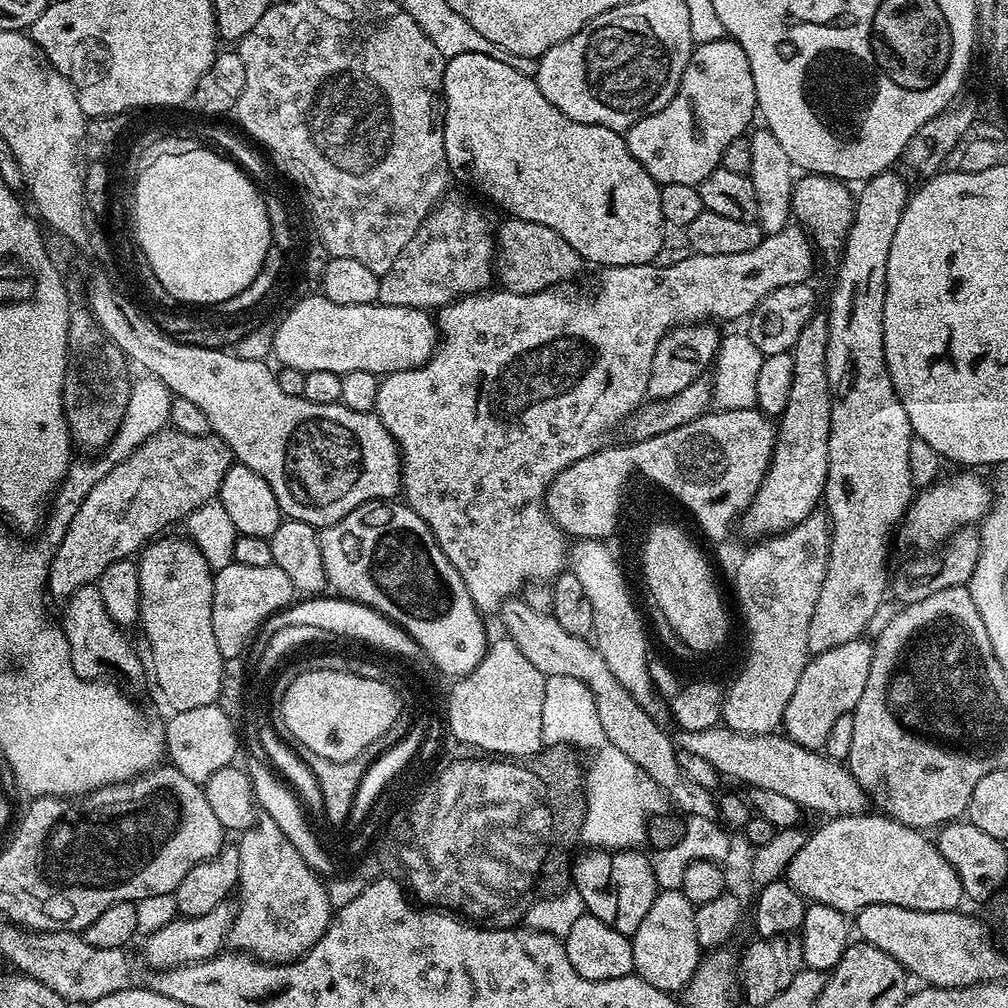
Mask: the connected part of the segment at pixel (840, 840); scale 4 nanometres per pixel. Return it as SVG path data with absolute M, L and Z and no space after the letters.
M887 814L880 816L833 816L825 819L824 825L809 835L802 850L794 854L788 864L786 879L805 901L834 906L834 910L855 914L871 904L902 906L906 910L923 912L954 912L965 899L964 887L954 866L940 853L939 847L927 840L918 828L899 824Z

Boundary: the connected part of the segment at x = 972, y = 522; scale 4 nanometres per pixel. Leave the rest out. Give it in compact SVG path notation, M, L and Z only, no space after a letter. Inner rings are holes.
M956 470L953 476L945 475L935 484L915 493L912 505L898 529L899 535L904 535L904 540L910 547L921 548L921 553L924 554L931 553L960 528L976 526L983 521L988 509L992 507L994 492L989 481L987 484L982 477L976 475L980 474L972 470Z

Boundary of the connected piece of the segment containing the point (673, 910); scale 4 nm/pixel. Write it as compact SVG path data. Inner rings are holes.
M660 890L654 898L654 906L642 918L642 926L630 937L634 950L634 972L650 986L669 994L687 988L702 959L698 934L694 930L695 907L680 890Z

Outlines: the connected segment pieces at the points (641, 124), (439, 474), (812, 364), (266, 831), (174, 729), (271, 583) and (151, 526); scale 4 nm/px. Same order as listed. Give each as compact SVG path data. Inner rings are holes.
M723 39L697 43L674 98L662 110L644 116L626 130L630 154L661 186L699 186L720 167L722 150L753 127L752 115L755 117L758 109L746 50L737 40Z
M787 226L777 233L765 235L754 246L754 250L745 250L742 254L710 254L709 256L690 255L684 262L675 263L669 268L660 268L655 262L638 266L614 266L605 268L599 274L596 284L584 288L580 293L549 290L538 294L514 294L503 290L485 290L472 296L461 296L445 304L438 312L439 340L435 352L422 366L390 372L380 381L375 413L386 426L386 430L396 440L400 448L402 465L402 496L408 507L412 508L430 526L438 546L442 546L442 554L454 562L454 570L462 574L466 582L466 590L474 598L474 606L481 614L499 613L500 607L513 599L524 585L529 582L551 582L565 571L570 564L570 540L563 529L552 520L546 507L548 488L552 479L559 472L566 470L574 462L586 458L591 452L600 451L604 440L616 427L620 420L629 417L645 403L648 396L648 379L652 373L654 350L658 350L658 342L673 326L688 326L693 322L720 322L716 320L736 320L747 317L774 290L782 286L803 284L812 272L812 256L814 245L807 232L799 226Z
M817 314L802 326L802 334L798 334L798 342L794 342L792 347L792 361L794 370L792 371L792 385L790 386L790 402L786 402L786 410L778 418L778 427L776 430L776 445L772 451L772 461L762 478L762 486L758 486L758 494L750 502L748 509L744 511L743 516L738 521L738 529L744 536L749 536L749 541L759 542L769 536L775 536L777 532L785 532L787 528L792 528L798 522L802 522L809 514L817 511L824 495L824 483L828 480L828 451L830 450L830 410L832 409L832 395L830 394L830 382L826 374L826 342L830 342L830 326L828 325L827 315Z
M261 815L253 828L239 833L238 840L240 904L232 923L231 947L270 964L299 960L322 939L334 919L325 881L302 860L268 815Z
M207 704L206 706L194 706L194 710L173 711L172 717L162 728L166 756L171 767L177 768L183 776L190 778L195 784L203 786L210 778L210 774L215 774L217 770L222 770L228 764L233 763L236 756L236 728L234 720L222 712L218 704Z
M231 563L219 569L214 576L214 642L218 642L218 654L224 661L243 657L248 643L259 633L260 625L293 603L296 588L276 564L270 566L242 566Z
M165 430L146 438L146 442L138 445L122 463L113 464L106 478L102 478L102 482L98 482L94 490L86 494L86 502L78 506L78 514L74 514L62 542L50 557L47 595L67 598L82 586L96 584L106 566L135 557L145 547L146 542L159 537L167 529L164 528L167 524L174 523L179 516L180 519L187 518L203 504L217 499L222 478L226 478L226 470L231 468L233 463L234 457L228 445L215 434L191 436L175 430Z

